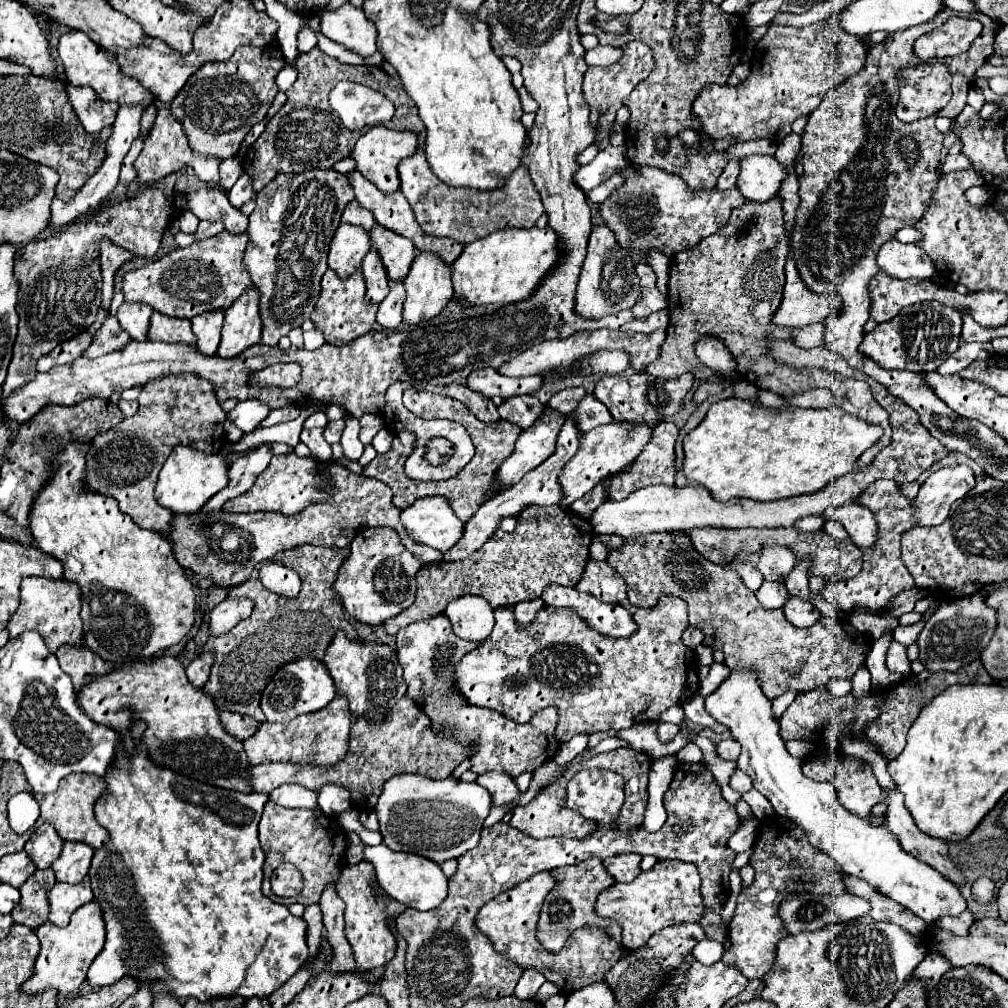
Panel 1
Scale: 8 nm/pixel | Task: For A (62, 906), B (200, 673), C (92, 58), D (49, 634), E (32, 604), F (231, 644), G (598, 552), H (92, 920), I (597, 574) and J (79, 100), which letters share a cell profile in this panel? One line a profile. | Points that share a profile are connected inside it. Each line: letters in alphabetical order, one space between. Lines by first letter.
A
B
C
D E
F
G
H
I
J

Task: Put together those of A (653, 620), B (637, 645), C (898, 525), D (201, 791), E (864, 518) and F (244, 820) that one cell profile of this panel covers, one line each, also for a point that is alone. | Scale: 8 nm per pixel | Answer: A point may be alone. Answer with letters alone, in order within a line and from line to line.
A B
C
D F
E

